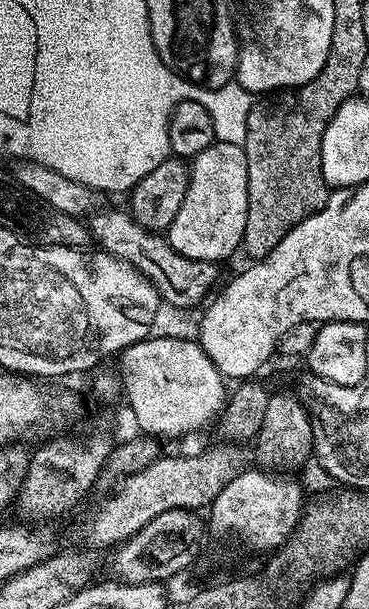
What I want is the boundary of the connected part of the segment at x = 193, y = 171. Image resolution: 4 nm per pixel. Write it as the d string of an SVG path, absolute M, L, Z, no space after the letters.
M213 142L206 152L198 152L188 167L186 200L174 216L174 224L166 231L168 243L190 260L206 260L217 264L244 245L246 212L248 211L248 169L246 152L238 144Z

